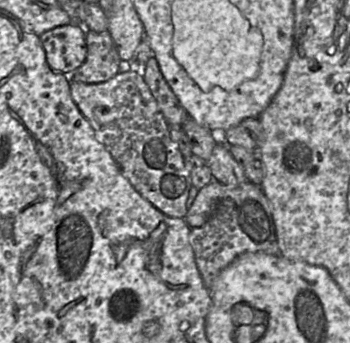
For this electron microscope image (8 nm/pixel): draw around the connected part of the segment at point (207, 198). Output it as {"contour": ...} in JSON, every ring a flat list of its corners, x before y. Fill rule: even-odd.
{"contour":[[217,180,201,188,193,203,188,207,184,220,190,228,202,226,213,213,220,196,222,184]]}

